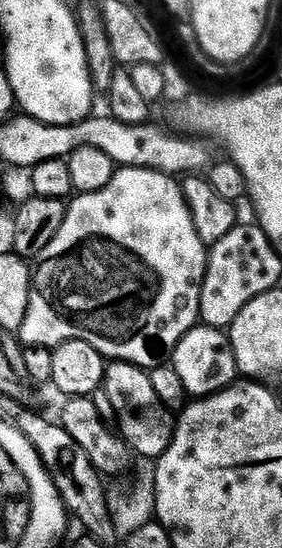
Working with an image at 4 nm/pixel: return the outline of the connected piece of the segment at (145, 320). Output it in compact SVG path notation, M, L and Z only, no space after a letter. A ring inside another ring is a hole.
M118 168L111 183L107 183L103 191L83 193L68 202L59 235L55 235L55 239L51 239L51 243L43 247L40 260L33 269L33 299L27 307L27 319L23 319L23 327L19 330L22 346L54 350L64 341L82 341L91 343L91 347L95 347L95 351L99 351L106 359L126 361L146 371L166 364L183 335L187 335L187 331L191 331L201 321L201 288L208 265L209 249L205 241L199 239L199 231L195 231L195 223L191 219L191 211L187 207L180 184L168 173L150 169Z

